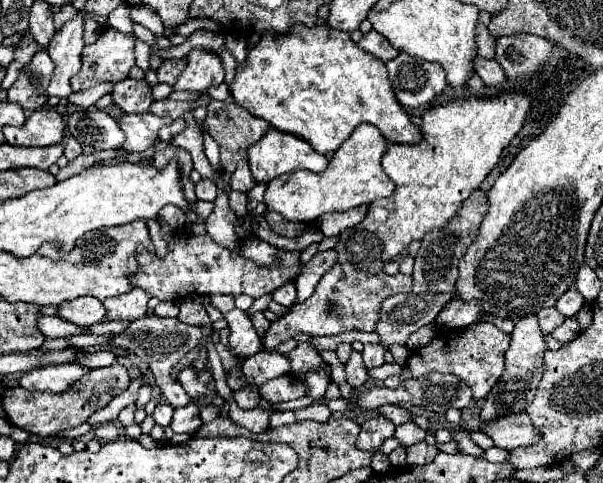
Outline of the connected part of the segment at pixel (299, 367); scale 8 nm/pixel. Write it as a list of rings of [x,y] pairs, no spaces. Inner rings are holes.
[[[299,343],[291,353],[289,353],[289,359],[291,359],[291,365],[293,365],[293,373],[299,381],[303,381],[303,373],[309,371],[309,369],[317,369],[323,365],[323,359],[321,355],[311,349],[307,343]]]

